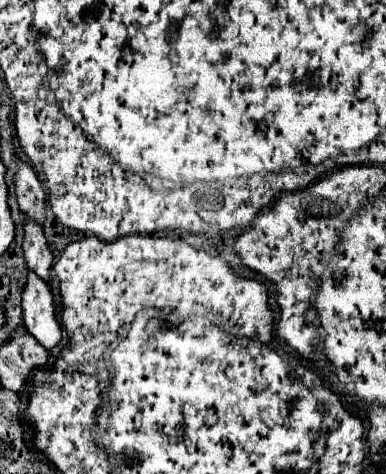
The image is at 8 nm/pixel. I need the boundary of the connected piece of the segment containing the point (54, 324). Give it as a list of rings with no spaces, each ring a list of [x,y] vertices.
[[[29,270],[21,298],[23,298],[23,322],[27,330],[39,340],[39,344],[51,350],[61,340],[61,326],[55,316],[53,294],[47,288],[47,282]]]

